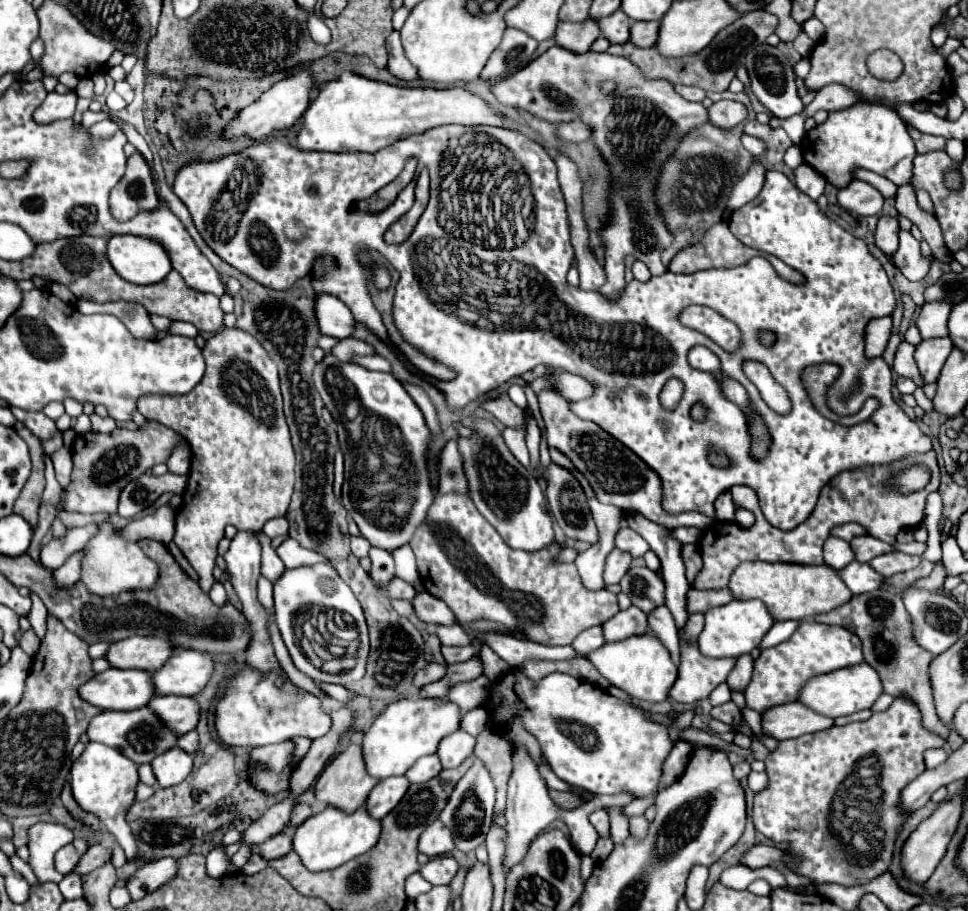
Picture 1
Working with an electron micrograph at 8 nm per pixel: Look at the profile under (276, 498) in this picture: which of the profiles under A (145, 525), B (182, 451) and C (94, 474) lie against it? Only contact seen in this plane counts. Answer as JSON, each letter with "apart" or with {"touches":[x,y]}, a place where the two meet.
{"A":{"touches":[175,524]},"B":{"touches":[190,455]},"C":{"touches":[168,427]}}

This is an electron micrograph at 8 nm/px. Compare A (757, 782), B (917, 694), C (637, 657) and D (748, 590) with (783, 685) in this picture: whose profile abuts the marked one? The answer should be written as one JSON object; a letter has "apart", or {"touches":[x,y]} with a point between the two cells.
{"A":"apart","B":{"touches":[848,630]},"C":"apart","D":{"touches":[805,619]}}

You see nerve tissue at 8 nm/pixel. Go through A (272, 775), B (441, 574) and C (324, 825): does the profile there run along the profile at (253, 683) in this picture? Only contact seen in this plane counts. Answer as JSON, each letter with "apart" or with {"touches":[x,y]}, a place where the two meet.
{"A":{"touches":[270,744]},"B":"apart","C":"apart"}

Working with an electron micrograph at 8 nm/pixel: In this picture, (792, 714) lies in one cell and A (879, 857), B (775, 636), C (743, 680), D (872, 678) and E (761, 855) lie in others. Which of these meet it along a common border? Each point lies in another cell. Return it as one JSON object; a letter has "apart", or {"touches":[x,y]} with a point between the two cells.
{"A":{"touches":[806,734]},"B":"apart","C":"apart","D":{"touches":[814,710]},"E":"apart"}

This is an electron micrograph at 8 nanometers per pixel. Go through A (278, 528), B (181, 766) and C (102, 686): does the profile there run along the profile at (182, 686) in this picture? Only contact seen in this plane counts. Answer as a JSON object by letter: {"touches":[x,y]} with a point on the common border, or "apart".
{"A":"apart","B":"apart","C":{"touches":[153,683]}}

